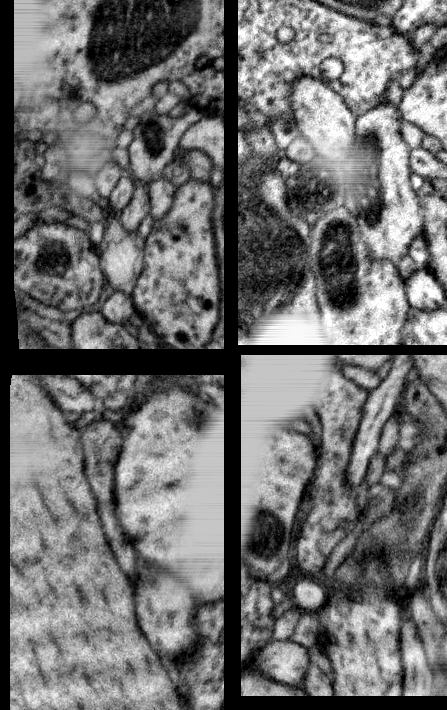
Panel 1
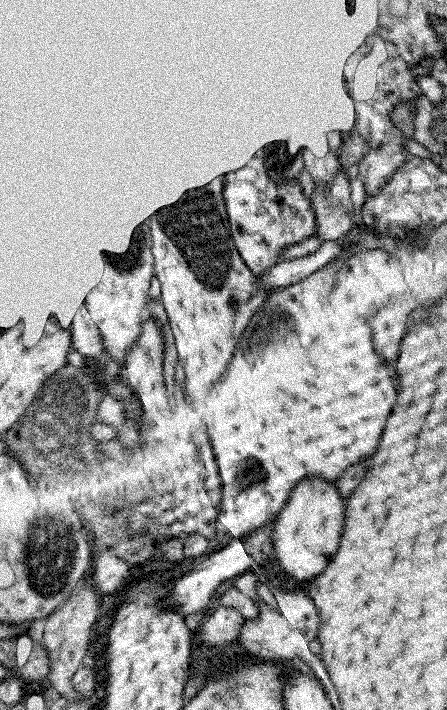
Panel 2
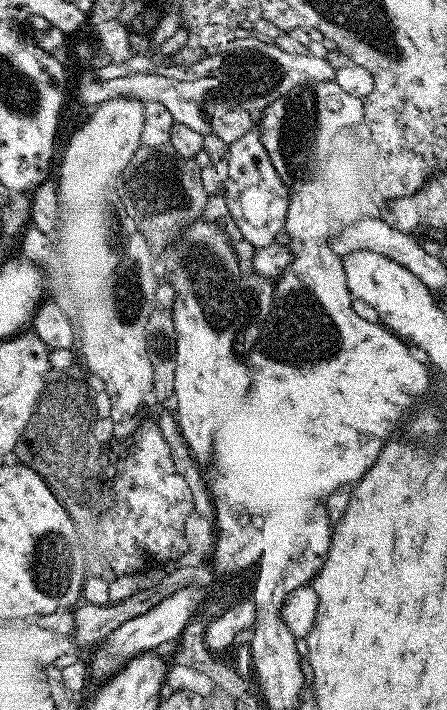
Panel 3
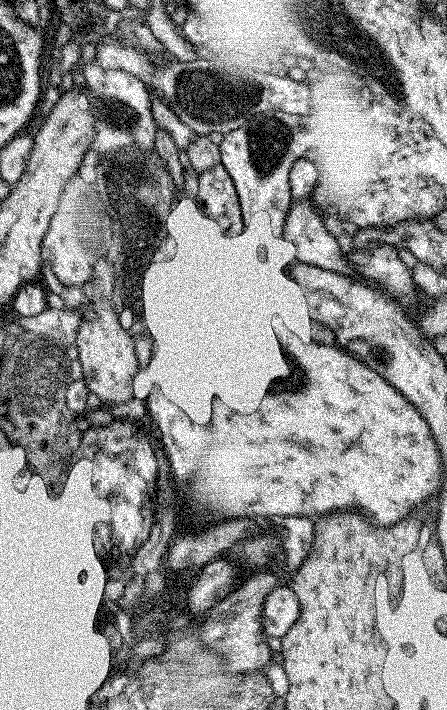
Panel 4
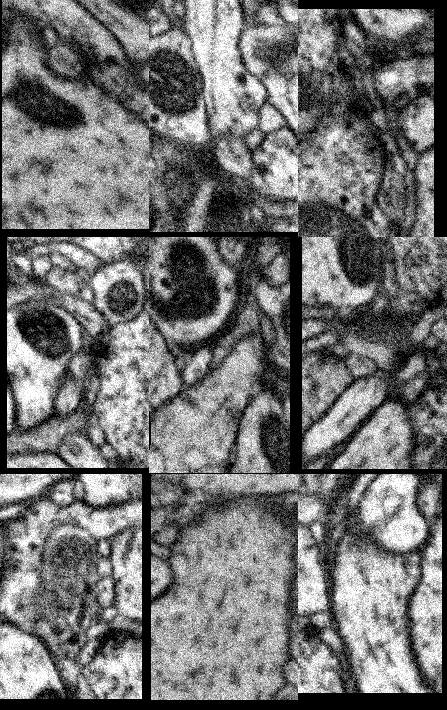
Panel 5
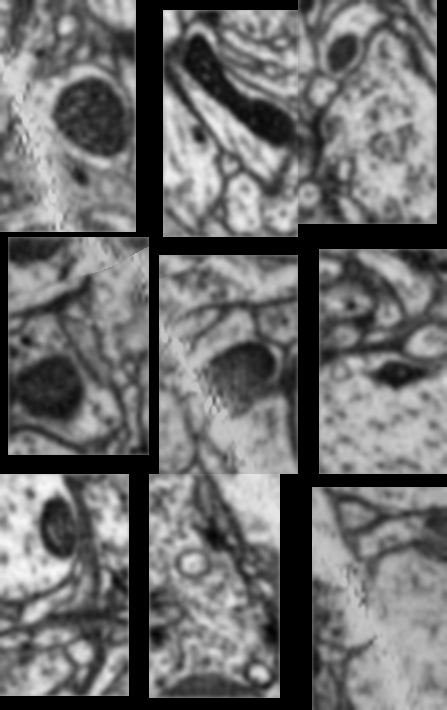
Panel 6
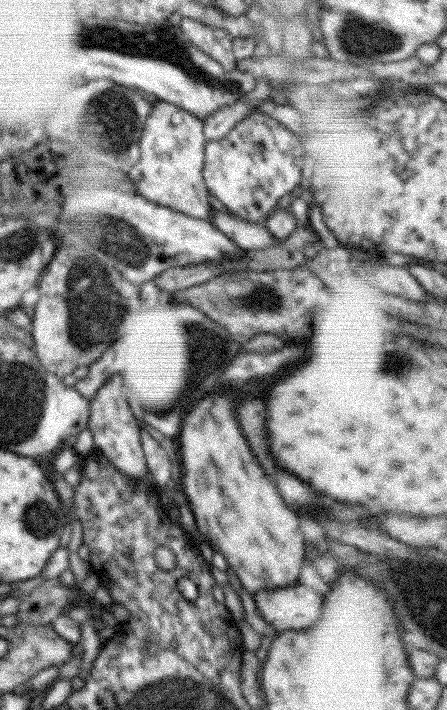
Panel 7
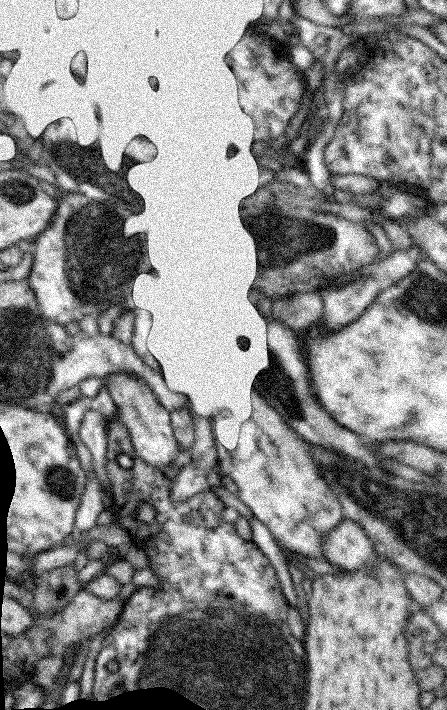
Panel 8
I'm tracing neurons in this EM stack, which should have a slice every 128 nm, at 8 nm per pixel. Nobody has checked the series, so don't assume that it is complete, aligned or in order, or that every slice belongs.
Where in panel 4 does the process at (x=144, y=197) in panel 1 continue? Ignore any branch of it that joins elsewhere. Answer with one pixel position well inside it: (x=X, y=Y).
(x=307, y=242)

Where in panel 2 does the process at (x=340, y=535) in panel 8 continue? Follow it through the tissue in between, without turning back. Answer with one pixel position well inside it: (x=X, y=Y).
(x=275, y=636)

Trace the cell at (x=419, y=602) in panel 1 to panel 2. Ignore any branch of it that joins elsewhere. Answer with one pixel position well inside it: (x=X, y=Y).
(x=66, y=635)

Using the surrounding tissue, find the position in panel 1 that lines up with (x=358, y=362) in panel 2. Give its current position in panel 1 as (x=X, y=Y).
(x=129, y=459)

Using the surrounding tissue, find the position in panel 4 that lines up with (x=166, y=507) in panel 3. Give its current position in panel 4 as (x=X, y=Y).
(x=131, y=479)

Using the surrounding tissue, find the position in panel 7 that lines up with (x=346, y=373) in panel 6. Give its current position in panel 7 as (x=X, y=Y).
(x=299, y=365)

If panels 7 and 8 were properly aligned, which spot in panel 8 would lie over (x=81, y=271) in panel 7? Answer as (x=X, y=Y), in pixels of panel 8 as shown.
(x=87, y=209)

